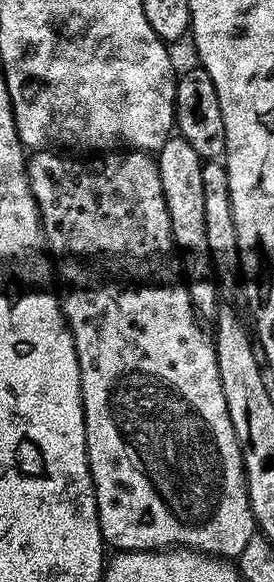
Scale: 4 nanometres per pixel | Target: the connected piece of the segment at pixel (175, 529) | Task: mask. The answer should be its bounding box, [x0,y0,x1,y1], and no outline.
[28,148,257,560]

